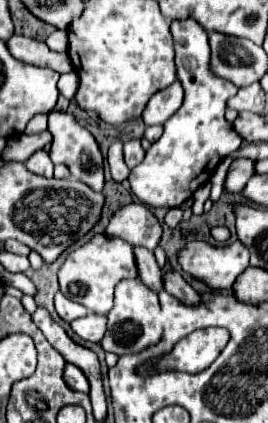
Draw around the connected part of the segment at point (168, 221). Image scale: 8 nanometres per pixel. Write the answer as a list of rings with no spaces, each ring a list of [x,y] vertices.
[[[179,207],[171,208],[168,209],[166,213],[164,224],[173,229],[180,224],[182,219],[183,219],[183,210]]]

